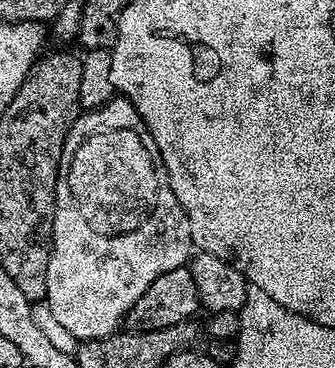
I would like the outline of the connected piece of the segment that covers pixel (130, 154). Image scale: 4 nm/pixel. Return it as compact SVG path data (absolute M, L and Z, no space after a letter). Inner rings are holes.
M114 96L105 106L81 113L66 136L64 155L58 168L52 251L50 252L50 264L46 268L46 303L58 323L62 324L77 340L109 338L121 329L130 308L134 308L138 296L145 294L150 288L150 284L154 284L154 280L158 280L158 276L162 276L166 272L174 272L174 268L179 266L188 266L193 254L190 220L186 216L182 204L178 204L178 200L174 196L174 188L170 188L170 180L162 156L142 120L142 116L136 111L131 100L123 96Z

